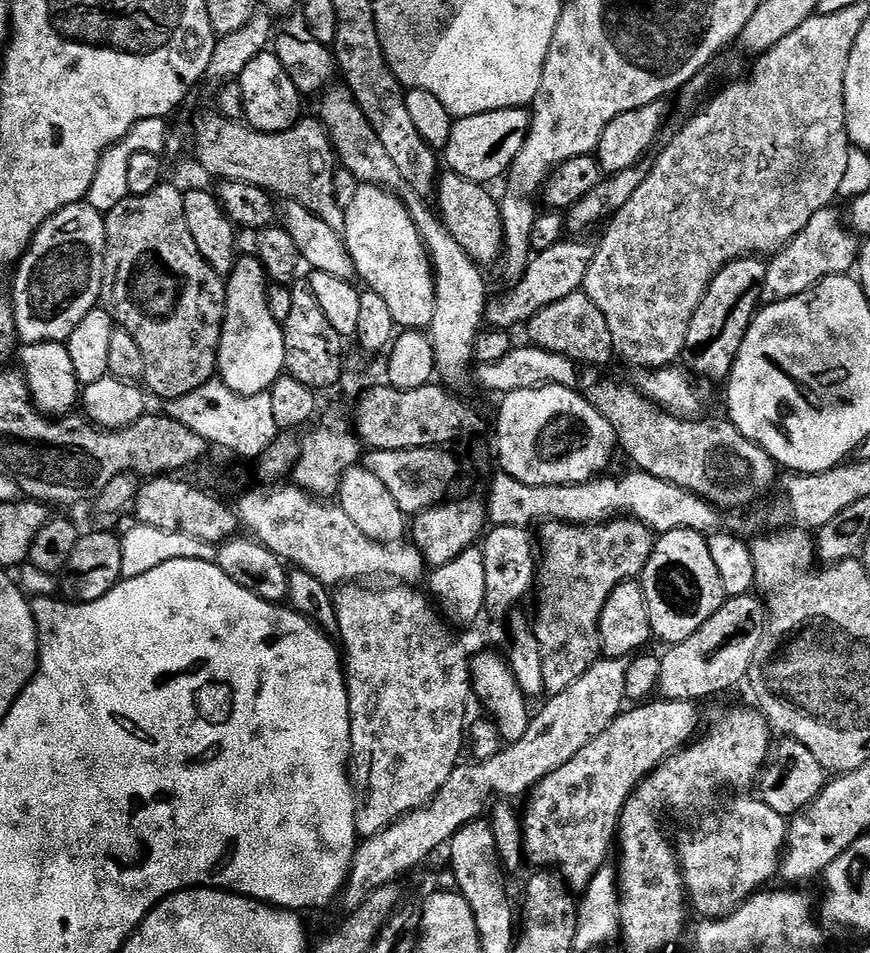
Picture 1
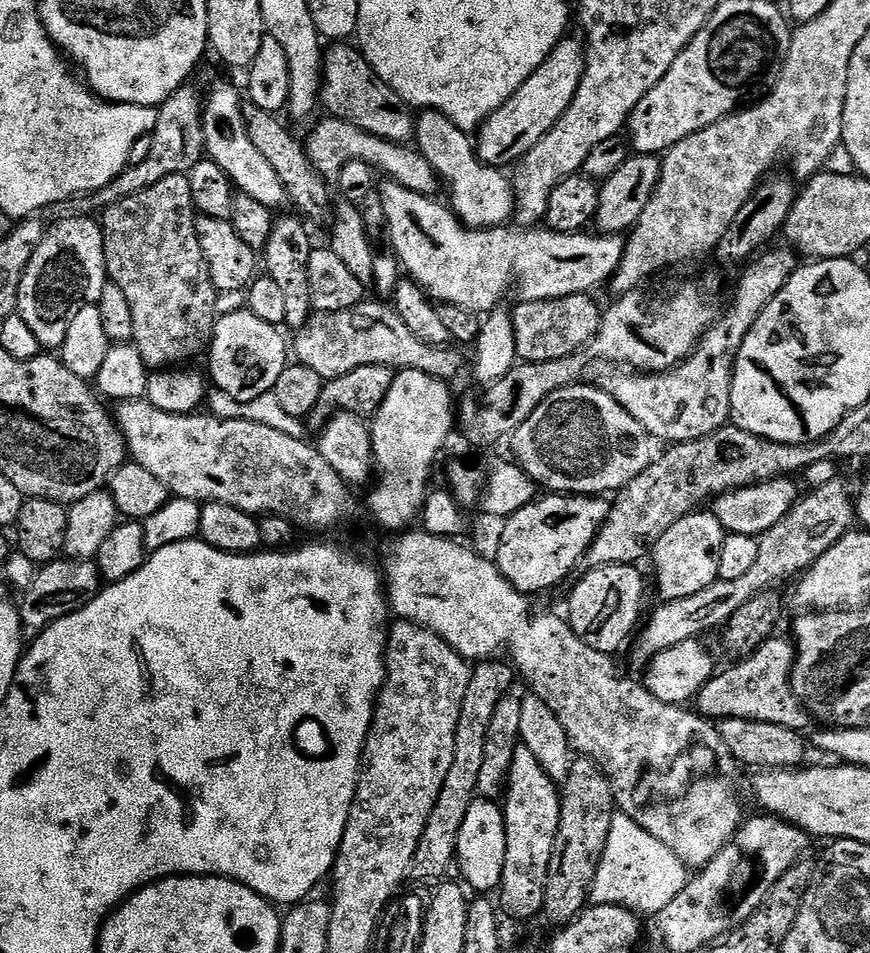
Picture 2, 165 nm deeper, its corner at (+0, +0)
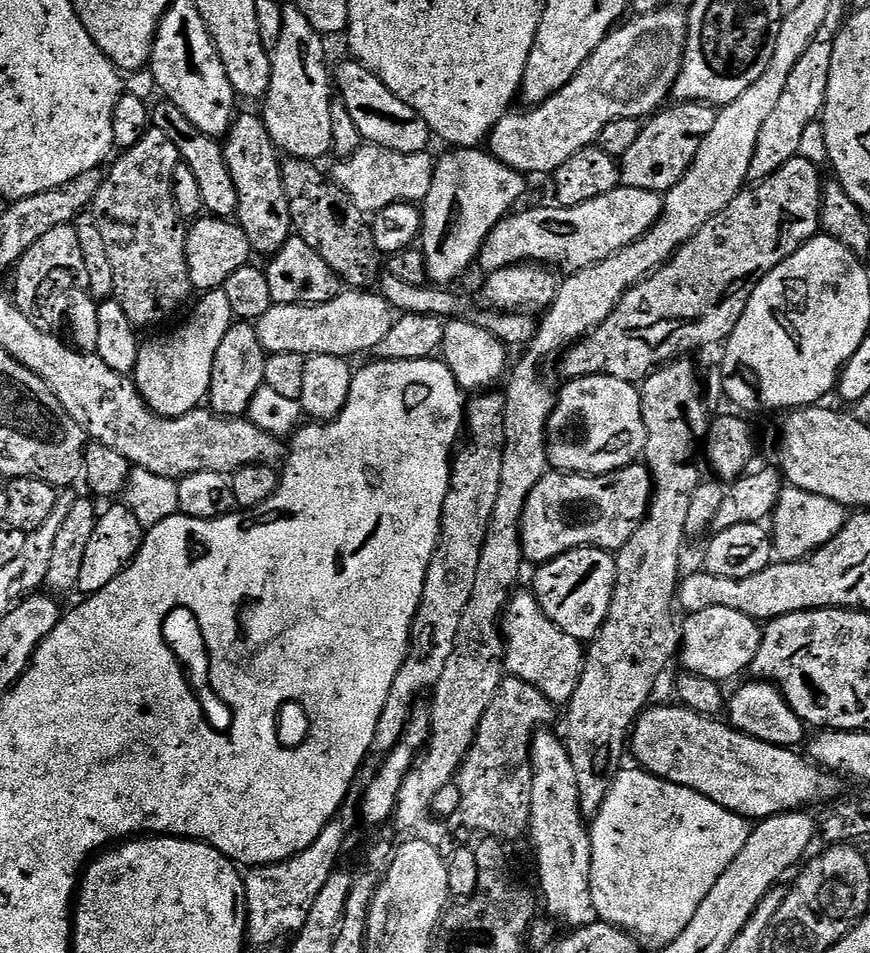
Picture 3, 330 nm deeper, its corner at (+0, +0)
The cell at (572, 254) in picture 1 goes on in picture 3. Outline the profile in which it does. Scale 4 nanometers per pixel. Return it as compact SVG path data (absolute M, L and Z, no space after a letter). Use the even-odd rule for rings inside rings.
M683 102L675 106L677 108L665 107L657 111L641 127L638 142L634 142L634 146L630 146L630 150L619 157L620 182L623 187L666 194L684 177L686 170L694 162L706 134L714 130L717 109L707 104Z

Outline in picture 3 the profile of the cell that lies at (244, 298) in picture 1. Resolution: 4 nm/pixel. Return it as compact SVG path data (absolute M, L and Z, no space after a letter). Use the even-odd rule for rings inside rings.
M248 322L233 323L226 338L222 338L222 346L218 346L218 354L214 358L210 393L211 411L225 418L243 417L251 400L258 394L259 388L265 385L264 371L267 361L266 350L258 338L255 327Z

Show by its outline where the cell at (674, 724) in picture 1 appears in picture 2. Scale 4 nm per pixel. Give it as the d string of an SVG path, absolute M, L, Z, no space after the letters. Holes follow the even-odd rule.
M769 638L757 652L733 663L736 664L733 668L717 671L696 696L695 711L712 722L729 720L733 716L804 730L810 717L800 705L800 699L792 693L794 644L791 639L776 639Z

